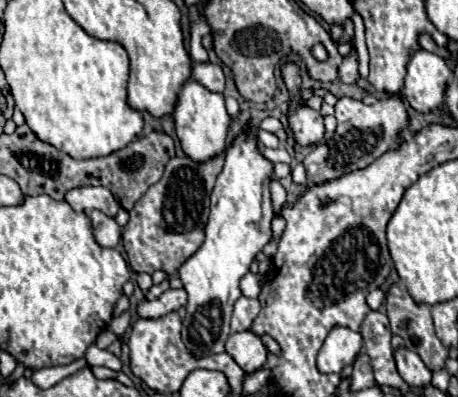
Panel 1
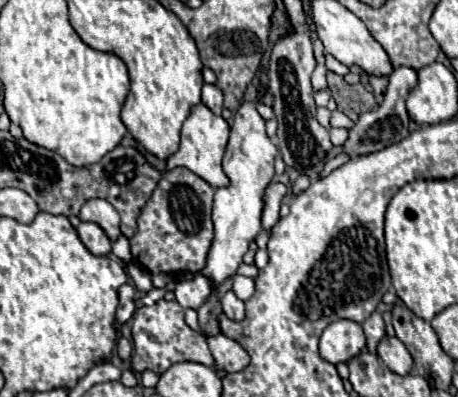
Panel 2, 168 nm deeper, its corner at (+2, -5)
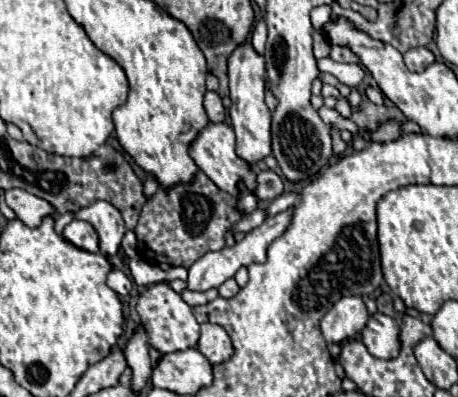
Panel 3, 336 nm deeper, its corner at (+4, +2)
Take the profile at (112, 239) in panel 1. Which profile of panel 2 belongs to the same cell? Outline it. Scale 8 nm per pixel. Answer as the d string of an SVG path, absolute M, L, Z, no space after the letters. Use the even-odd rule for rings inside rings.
M80 223L76 227L76 233L92 255L110 255L112 243L96 223Z

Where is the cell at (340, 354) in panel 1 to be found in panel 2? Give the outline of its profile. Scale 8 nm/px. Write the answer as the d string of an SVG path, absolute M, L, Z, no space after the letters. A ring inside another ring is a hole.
M352 319L332 321L320 335L320 355L330 363L350 361L366 347L366 335L360 323Z

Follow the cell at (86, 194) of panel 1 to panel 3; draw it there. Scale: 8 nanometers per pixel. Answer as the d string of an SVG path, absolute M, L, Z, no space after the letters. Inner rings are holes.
M94 200L90 206L76 212L76 218L90 222L100 236L100 252L114 256L120 248L120 240L126 232L120 212L106 200Z

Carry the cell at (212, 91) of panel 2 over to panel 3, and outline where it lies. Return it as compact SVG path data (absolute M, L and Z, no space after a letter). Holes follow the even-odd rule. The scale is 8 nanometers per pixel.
M206 92L206 96L204 96L204 108L206 108L206 114L208 114L208 118L212 122L226 120L226 110L222 106L222 98L216 92Z

